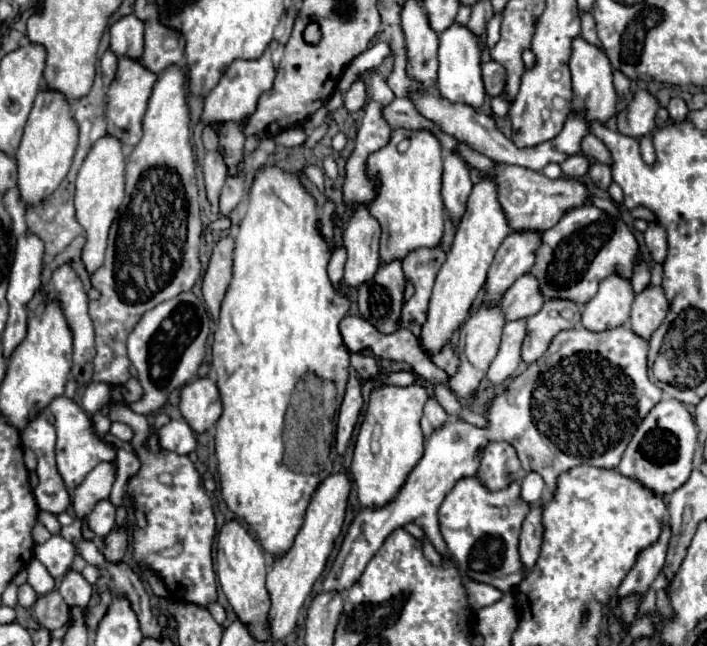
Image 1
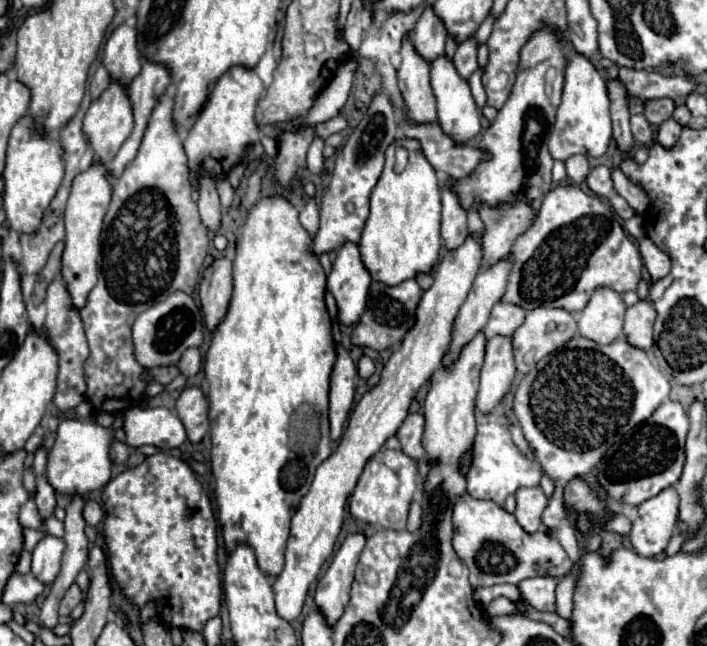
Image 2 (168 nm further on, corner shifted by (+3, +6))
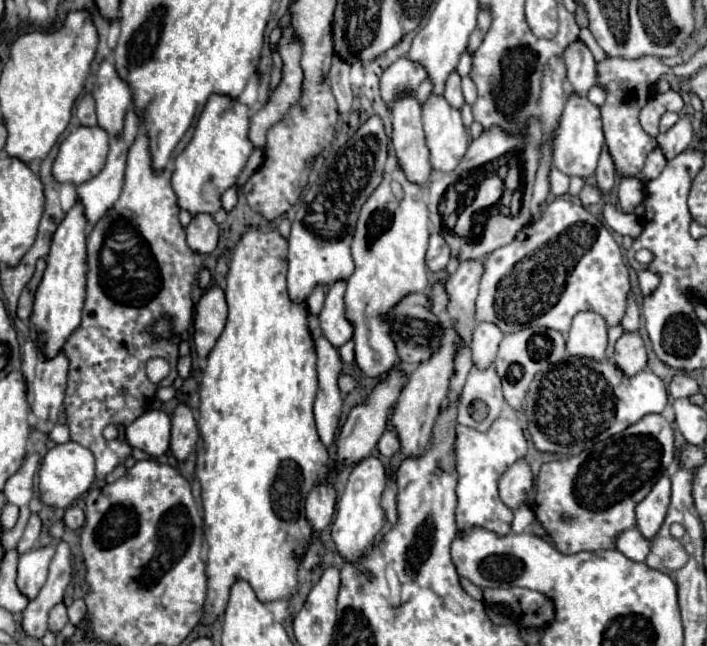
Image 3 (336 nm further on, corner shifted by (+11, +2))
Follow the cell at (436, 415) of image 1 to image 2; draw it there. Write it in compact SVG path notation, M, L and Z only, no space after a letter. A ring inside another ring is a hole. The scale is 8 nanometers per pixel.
M410 413L402 421L402 425L396 433L396 437L402 445L402 451L408 457L412 457L416 463L420 463L424 459L424 449L422 449L422 441L420 441L422 431L424 431L424 417L420 413Z

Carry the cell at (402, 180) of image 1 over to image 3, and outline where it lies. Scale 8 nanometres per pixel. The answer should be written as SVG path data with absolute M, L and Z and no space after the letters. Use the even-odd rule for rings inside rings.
M398 165L392 173L384 175L382 183L366 199L356 223L352 241L352 257L356 269L348 279L344 301L346 315L354 323L356 363L366 375L372 377L386 375L386 371L390 371L400 361L396 347L388 335L388 323L382 321L382 317L392 309L392 303L398 303L404 295L412 291L424 291L428 287L428 267L424 257L428 249L430 219L428 207L422 197L422 187L408 181L402 167ZM390 181L400 183L402 199L396 199Z

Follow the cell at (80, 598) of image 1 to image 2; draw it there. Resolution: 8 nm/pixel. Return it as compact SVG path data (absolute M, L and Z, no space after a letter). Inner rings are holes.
M72 585L68 591L66 591L66 595L64 595L64 599L60 601L60 615L70 615L72 613L72 609L78 605L82 601L82 591L78 589L78 585Z

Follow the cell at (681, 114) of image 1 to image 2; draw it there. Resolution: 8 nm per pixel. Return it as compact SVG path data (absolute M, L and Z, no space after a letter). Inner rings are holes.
M668 119L668 121L664 121L664 123L660 125L656 141L658 141L664 149L670 149L670 147L676 145L676 141L678 141L678 137L680 137L680 131L682 131L682 127L680 127L674 119Z

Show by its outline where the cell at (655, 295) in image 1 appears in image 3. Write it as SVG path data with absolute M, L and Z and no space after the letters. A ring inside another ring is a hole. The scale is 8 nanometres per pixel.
M636 331L622 333L614 349L616 349L614 361L626 375L634 375L646 367L646 347L640 333Z

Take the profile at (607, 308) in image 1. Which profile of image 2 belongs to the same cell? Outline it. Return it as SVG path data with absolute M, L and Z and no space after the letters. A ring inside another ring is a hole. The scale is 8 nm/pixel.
M596 289L592 299L578 315L578 333L596 343L612 343L622 335L624 301L612 289Z

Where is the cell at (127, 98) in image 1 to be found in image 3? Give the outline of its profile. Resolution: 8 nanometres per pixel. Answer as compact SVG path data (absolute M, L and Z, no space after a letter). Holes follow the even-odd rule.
M80 125L60 145L60 153L52 167L56 181L84 183L98 175L106 163L108 143L110 135L100 125Z

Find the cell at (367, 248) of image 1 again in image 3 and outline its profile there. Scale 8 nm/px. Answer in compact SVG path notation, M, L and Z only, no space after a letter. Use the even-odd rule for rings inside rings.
M338 279L328 287L324 309L318 315L322 335L334 345L340 347L354 335L354 325L346 317L346 305L344 305L344 291L346 281Z

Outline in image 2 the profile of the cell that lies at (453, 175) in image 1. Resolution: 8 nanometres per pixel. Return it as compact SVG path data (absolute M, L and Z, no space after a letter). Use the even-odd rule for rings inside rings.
M450 179L442 187L442 245L446 251L454 251L468 237L466 211L460 207L458 195L450 191Z

